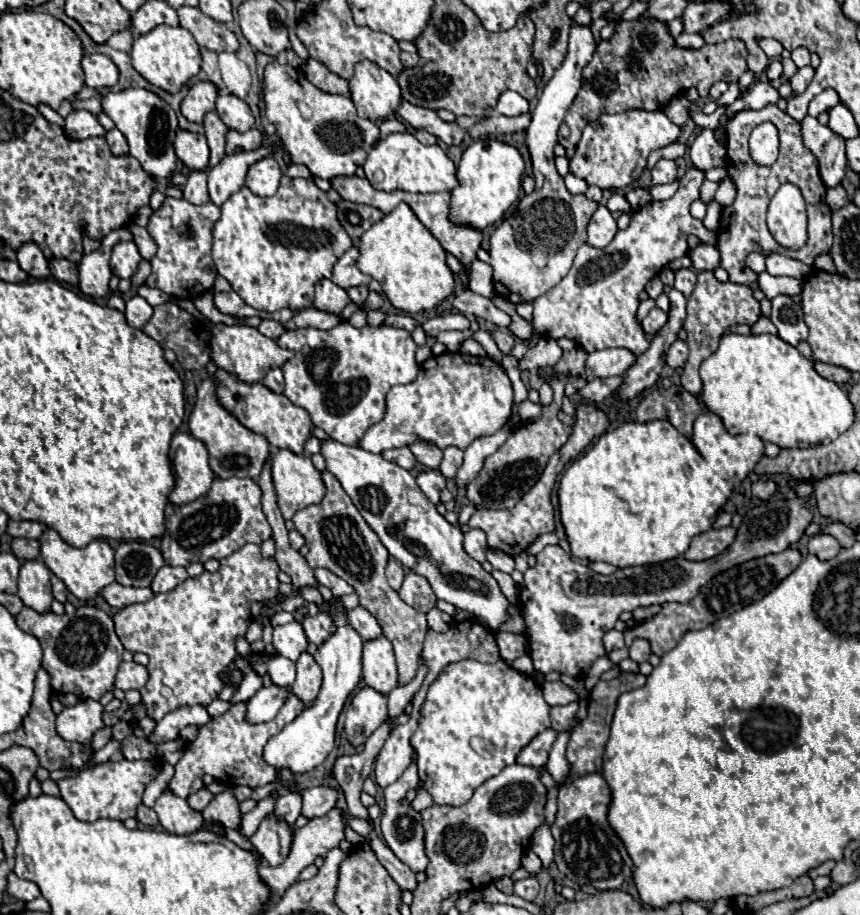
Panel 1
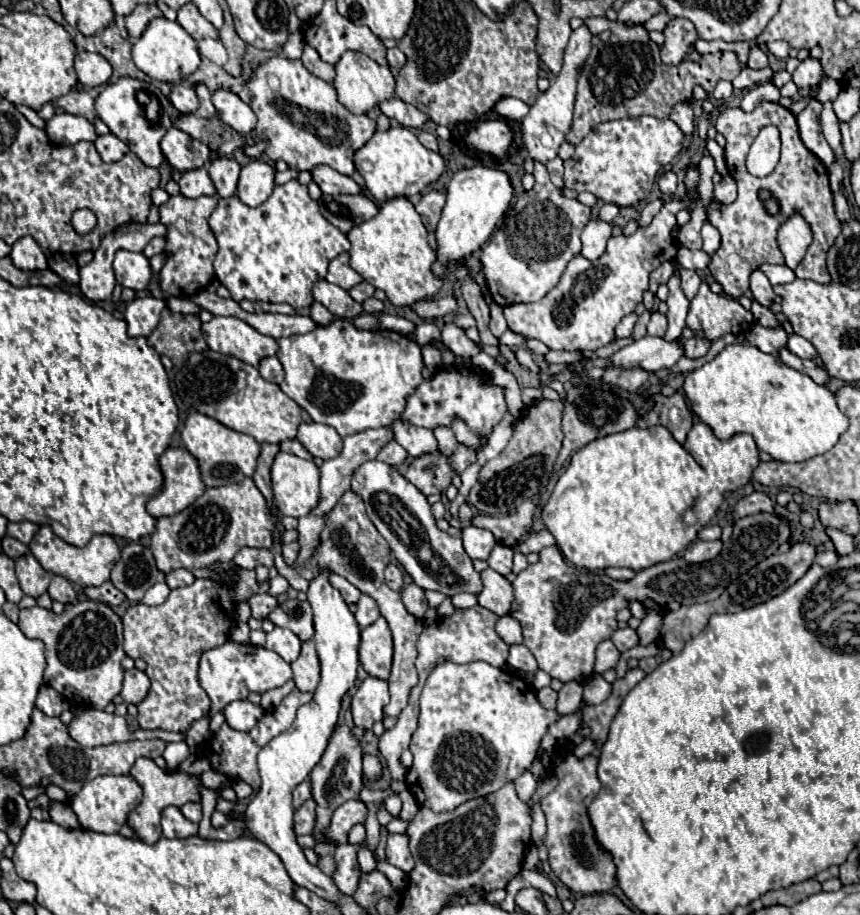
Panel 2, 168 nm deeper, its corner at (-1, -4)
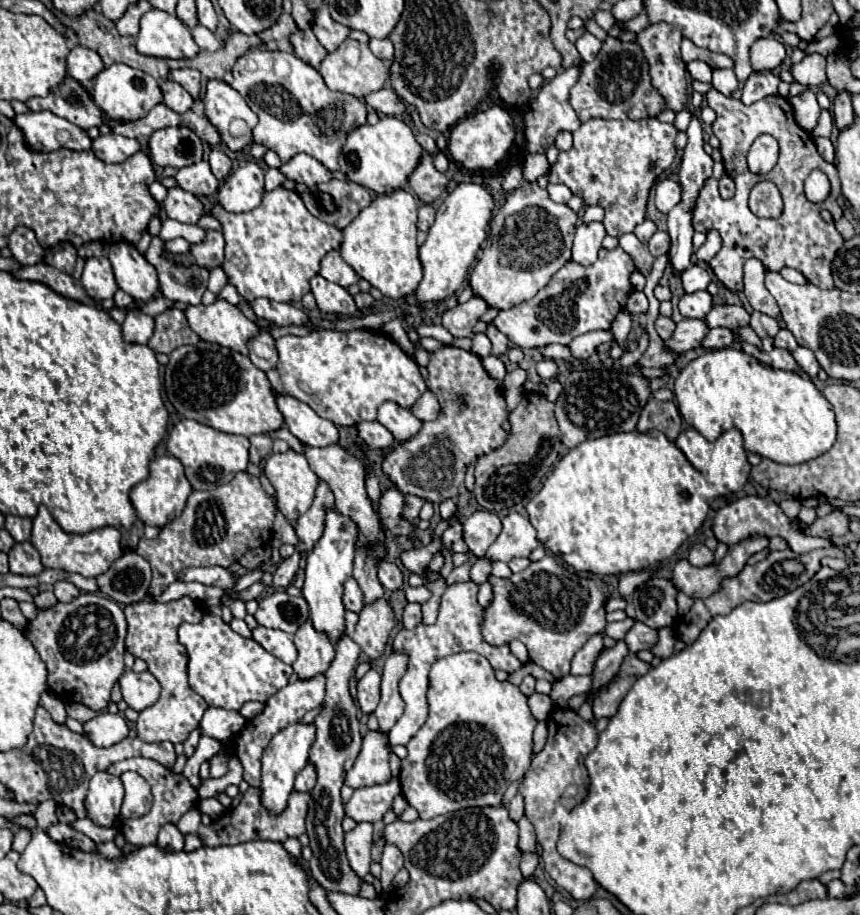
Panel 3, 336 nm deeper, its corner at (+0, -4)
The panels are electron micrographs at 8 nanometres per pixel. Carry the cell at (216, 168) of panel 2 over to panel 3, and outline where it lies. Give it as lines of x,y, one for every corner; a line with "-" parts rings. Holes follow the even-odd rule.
213,150
209,154
209,164
211,164
211,170
213,170
217,180
225,180
231,174
231,168
233,168
231,158
223,150

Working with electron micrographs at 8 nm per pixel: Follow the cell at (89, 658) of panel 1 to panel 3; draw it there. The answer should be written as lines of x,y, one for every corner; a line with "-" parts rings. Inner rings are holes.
79,594
67,604
55,604
47,610
37,610
37,616
27,624
25,636
37,648
49,670
49,688
63,702
79,702
91,710
105,710
111,700
111,690
125,670
125,636
127,620
123,610
103,594

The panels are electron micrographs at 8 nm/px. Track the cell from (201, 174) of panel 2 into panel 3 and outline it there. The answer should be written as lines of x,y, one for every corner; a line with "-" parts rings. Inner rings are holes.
207,160
181,168
175,180
185,192
191,192
195,196
213,196
219,188
219,180
213,176

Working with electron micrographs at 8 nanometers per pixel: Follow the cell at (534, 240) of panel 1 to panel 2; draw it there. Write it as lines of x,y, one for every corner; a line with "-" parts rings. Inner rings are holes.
534,164
532,174
536,178
534,188
516,198
504,224
482,248
482,272
498,306
538,302
544,298
558,284
566,264
580,254
580,232
590,220
590,208
578,200
564,198
550,182
544,164

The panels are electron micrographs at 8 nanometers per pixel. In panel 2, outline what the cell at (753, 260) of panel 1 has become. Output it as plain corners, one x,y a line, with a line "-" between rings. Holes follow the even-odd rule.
764,264
760,266
760,270
768,276
768,280
772,284
788,284
792,282
796,276
788,266
778,266
778,264

